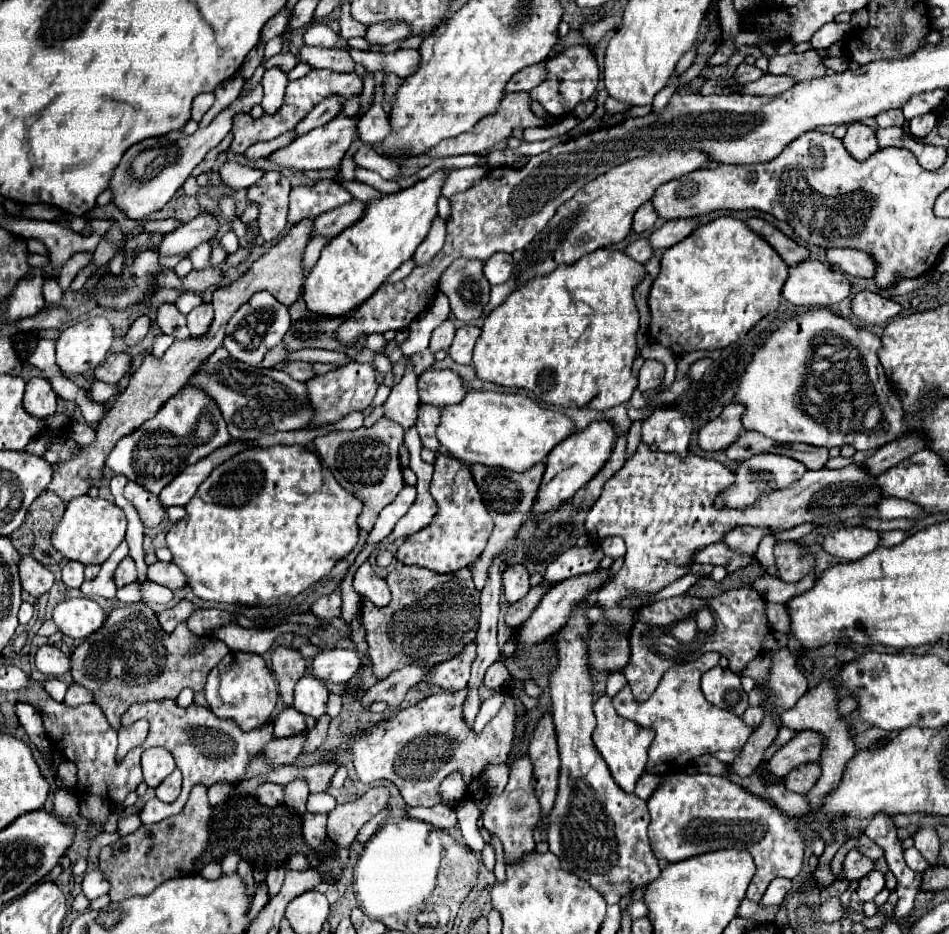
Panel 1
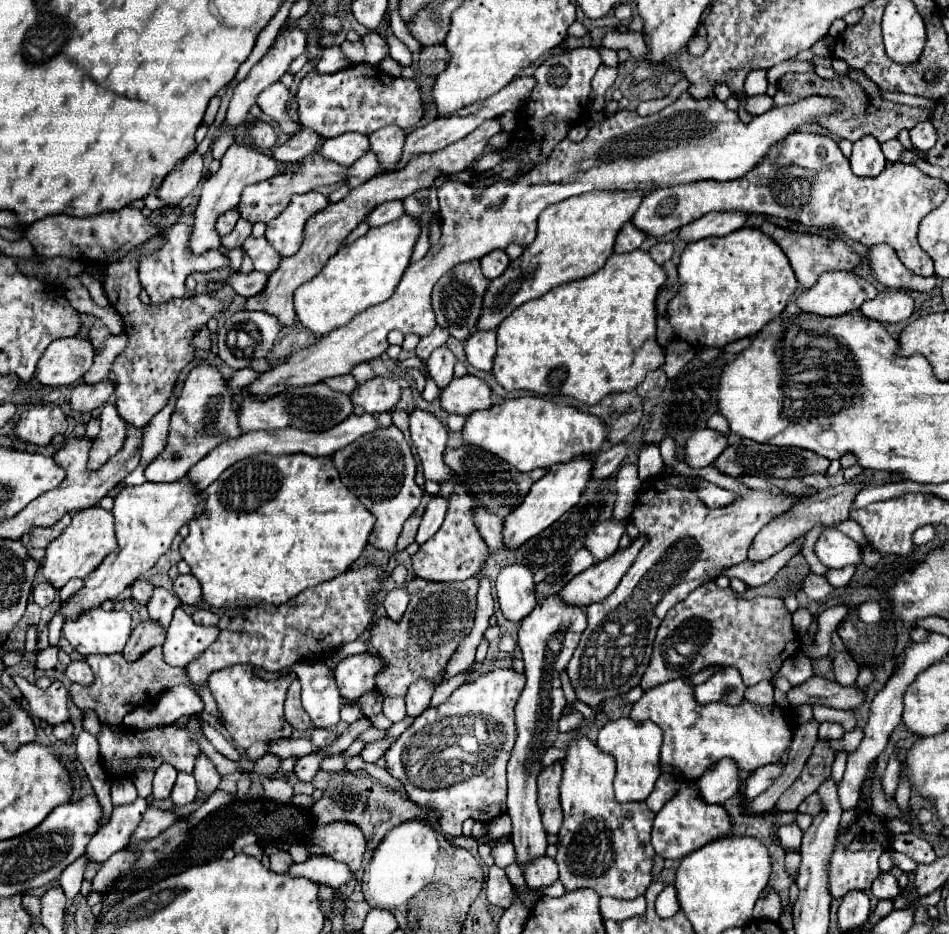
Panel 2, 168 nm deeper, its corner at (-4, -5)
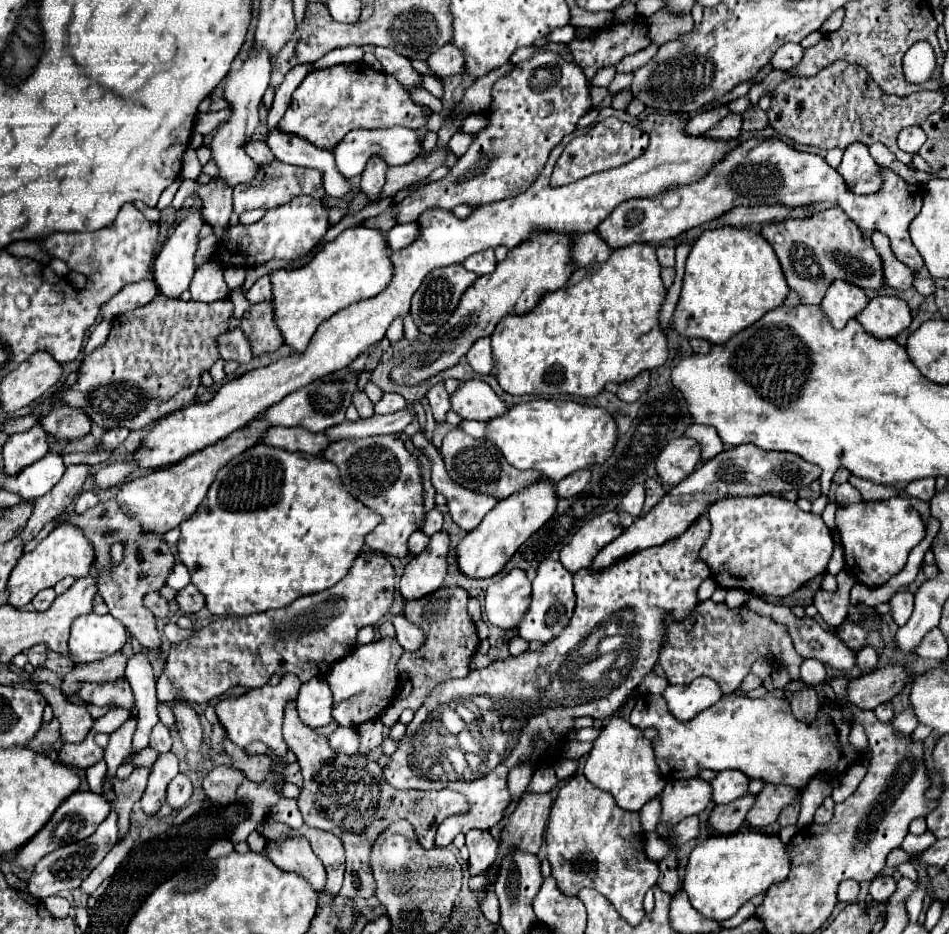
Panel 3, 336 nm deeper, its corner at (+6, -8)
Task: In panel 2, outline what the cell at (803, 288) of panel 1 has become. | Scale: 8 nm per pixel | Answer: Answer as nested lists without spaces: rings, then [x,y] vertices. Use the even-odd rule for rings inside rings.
[[[826,272],[810,290],[798,292],[798,306],[818,316],[842,316],[872,300],[878,290],[852,272]]]

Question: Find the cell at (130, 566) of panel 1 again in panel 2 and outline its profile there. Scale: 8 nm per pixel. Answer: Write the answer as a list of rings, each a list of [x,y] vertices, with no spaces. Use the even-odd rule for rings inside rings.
[[[138,580],[138,582],[134,582],[134,584],[130,586],[130,590],[132,590],[132,598],[134,598],[140,606],[146,606],[148,600],[152,598],[152,590],[154,590],[154,586],[152,586],[150,582]]]

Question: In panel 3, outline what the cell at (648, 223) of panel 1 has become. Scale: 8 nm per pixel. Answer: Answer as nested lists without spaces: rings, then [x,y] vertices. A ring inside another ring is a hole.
[[[588,231],[588,233],[576,235],[574,239],[572,259],[576,261],[578,267],[586,267],[596,261],[606,261],[610,253],[612,253],[610,245],[598,235],[598,231]]]

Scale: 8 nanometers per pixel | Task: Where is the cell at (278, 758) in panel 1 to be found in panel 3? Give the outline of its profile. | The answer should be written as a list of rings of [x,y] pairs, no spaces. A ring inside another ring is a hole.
[[[216,767],[204,777],[204,791],[220,805],[234,803],[234,791],[246,779],[246,773],[232,767]]]

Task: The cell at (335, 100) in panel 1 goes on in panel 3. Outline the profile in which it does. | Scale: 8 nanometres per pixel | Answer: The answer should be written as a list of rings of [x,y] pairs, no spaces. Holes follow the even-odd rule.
[[[250,141],[250,143],[246,143],[246,153],[248,153],[248,155],[256,161],[256,165],[260,165],[260,167],[268,165],[268,163],[274,159],[270,147],[268,147],[264,141]]]

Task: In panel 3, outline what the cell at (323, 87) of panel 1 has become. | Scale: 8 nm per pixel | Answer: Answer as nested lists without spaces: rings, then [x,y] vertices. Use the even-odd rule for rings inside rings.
[[[352,63],[352,65],[334,65],[322,71],[312,71],[306,75],[306,79],[298,85],[298,89],[292,95],[292,103],[278,123],[278,127],[286,133],[294,133],[304,137],[306,141],[314,143],[320,149],[332,149],[338,139],[342,139],[352,129],[386,129],[386,127],[408,127],[408,129],[420,129],[426,125],[426,117],[422,115],[422,107],[412,103],[408,91],[402,89],[400,83],[392,75],[384,75],[368,67],[366,63]]]

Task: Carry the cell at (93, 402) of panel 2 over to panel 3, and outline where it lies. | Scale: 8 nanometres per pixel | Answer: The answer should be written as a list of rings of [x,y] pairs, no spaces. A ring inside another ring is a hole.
[[[60,405],[42,419],[42,427],[46,427],[50,435],[68,441],[84,437],[90,431],[90,419],[80,409],[74,409],[70,405]]]

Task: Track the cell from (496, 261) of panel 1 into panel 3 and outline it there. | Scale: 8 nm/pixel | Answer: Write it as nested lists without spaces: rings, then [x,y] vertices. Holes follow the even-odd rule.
[[[486,249],[486,251],[482,251],[482,253],[474,253],[474,255],[470,255],[470,259],[466,259],[462,265],[464,265],[468,271],[476,273],[478,277],[488,275],[488,273],[492,273],[492,271],[496,269],[494,251],[492,251],[492,249]]]

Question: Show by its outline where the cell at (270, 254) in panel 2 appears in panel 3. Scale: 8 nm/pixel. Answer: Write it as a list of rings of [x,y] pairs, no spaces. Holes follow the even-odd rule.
[[[352,227],[340,233],[334,241],[326,243],[314,259],[300,269],[276,269],[270,273],[274,293],[274,313],[284,343],[298,353],[306,349],[318,325],[330,319],[340,309],[370,299],[382,293],[392,281],[394,267],[390,263],[390,247],[380,229]]]

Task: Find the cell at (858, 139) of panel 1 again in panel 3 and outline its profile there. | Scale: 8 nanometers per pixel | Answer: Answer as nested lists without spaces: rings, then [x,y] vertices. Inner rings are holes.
[[[854,143],[844,149],[844,157],[838,167],[838,173],[844,177],[850,191],[860,195],[878,191],[878,185],[882,185],[878,171],[880,167],[878,163],[874,163],[864,143]]]

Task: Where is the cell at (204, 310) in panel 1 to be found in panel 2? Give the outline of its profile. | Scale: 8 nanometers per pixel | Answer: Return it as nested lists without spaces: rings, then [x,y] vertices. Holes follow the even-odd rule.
[[[198,364],[192,368],[182,396],[178,398],[176,410],[170,418],[170,438],[168,438],[168,446],[162,452],[162,456],[158,456],[148,468],[146,468],[146,480],[150,482],[176,482],[180,480],[184,474],[188,474],[188,470],[200,460],[204,458],[210,450],[214,450],[218,444],[222,444],[224,440],[242,436],[242,428],[236,420],[236,412],[232,408],[232,394],[226,388],[224,378],[220,376],[220,372],[210,366],[210,364]]]

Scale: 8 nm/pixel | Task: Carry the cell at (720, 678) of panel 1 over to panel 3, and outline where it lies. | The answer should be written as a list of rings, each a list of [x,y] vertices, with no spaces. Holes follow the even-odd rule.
[[[698,677],[688,685],[668,685],[662,695],[668,703],[670,713],[676,719],[688,721],[696,713],[712,707],[722,697],[722,691],[714,679]]]

